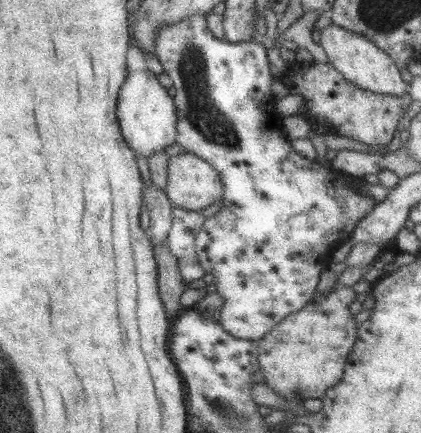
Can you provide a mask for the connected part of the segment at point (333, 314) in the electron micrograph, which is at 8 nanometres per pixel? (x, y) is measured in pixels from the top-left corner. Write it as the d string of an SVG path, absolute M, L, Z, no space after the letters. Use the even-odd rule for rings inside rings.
M339 284L332 287L329 295L317 292L311 302L286 316L258 340L259 372L265 377L265 384L269 384L273 392L277 390L286 404L297 406L307 398L322 400L325 390L343 378L345 362L357 340L355 315L349 311L349 305L356 301L355 296L357 293L352 287Z

